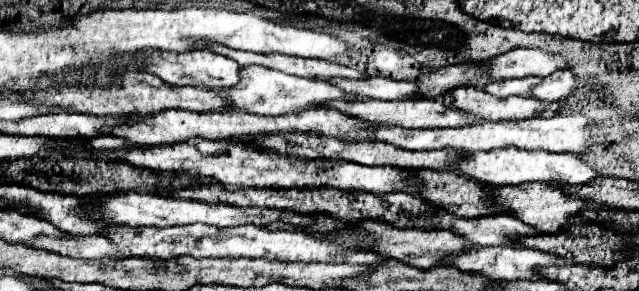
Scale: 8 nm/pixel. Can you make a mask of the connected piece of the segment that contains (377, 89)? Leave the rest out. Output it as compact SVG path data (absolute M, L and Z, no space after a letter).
M364 78L364 80L328 80L344 92L352 92L366 98L378 100L406 100L412 98L418 84L416 82L398 82L390 78Z

